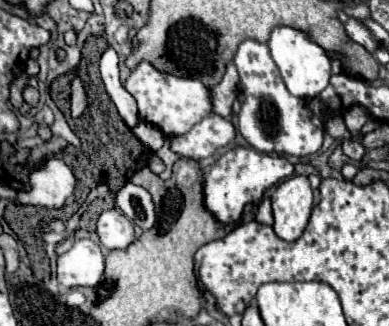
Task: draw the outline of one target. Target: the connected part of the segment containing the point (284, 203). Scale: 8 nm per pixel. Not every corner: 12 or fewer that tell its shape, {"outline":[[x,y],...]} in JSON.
{"outline":[[306,176],[284,180],[272,194],[274,232],[294,242],[312,212]]}

